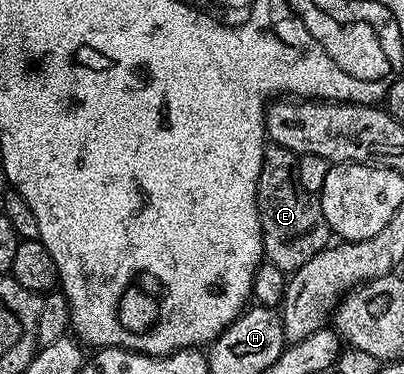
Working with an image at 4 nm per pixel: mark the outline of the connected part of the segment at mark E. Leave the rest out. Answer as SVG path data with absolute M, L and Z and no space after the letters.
M269 143L262 154L262 170L256 183L256 201L260 215L260 229L264 243L264 260L278 266L286 274L296 272L314 254L329 247L333 239L332 228L322 214L319 195L308 192L298 182L296 173L297 153L289 148Z

